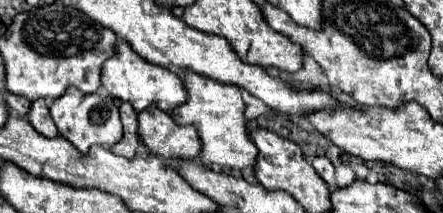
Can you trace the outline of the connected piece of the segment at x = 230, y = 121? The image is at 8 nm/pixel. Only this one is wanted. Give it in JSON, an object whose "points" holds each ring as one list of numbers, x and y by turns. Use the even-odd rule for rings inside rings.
{"points":[[184,72,182,82,188,100,172,110,172,118,176,124,192,124,198,130,202,140,202,162,212,170,242,170,246,166,254,166,258,148,246,132,246,104,240,88,234,88,232,84,218,84,218,80,206,80,206,76,198,76,196,72]]}

